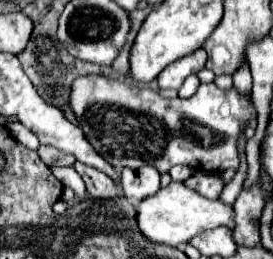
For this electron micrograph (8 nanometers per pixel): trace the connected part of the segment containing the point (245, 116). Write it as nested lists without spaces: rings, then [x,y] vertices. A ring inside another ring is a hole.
[[[83,76],[77,78],[71,86],[71,110],[77,116],[81,130],[89,144],[105,158],[111,166],[117,168],[139,168],[145,164],[155,166],[161,174],[169,172],[175,164],[185,164],[195,170],[205,172],[223,172],[227,168],[237,170],[241,166],[239,156],[239,134],[245,124],[257,118],[257,108],[251,96],[243,96],[235,88],[221,90],[213,82],[201,84],[191,98],[161,98],[151,88],[135,88],[123,82],[113,82],[103,76]]]

